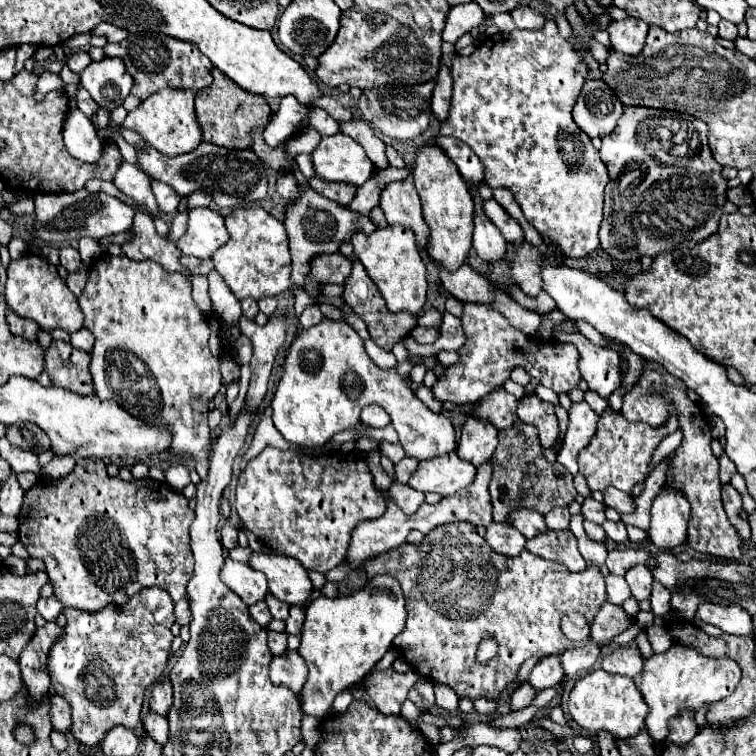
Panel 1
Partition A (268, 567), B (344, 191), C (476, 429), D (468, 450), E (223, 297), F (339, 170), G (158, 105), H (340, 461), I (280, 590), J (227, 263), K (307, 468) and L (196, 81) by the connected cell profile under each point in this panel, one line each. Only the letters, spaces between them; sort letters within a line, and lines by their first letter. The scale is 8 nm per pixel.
A I
B
C D
E
F
G
H K
J
L

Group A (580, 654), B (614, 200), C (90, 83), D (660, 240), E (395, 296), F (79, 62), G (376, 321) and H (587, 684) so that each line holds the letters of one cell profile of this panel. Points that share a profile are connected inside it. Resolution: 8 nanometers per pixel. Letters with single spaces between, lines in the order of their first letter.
A
B D
C
E
F
G
H

